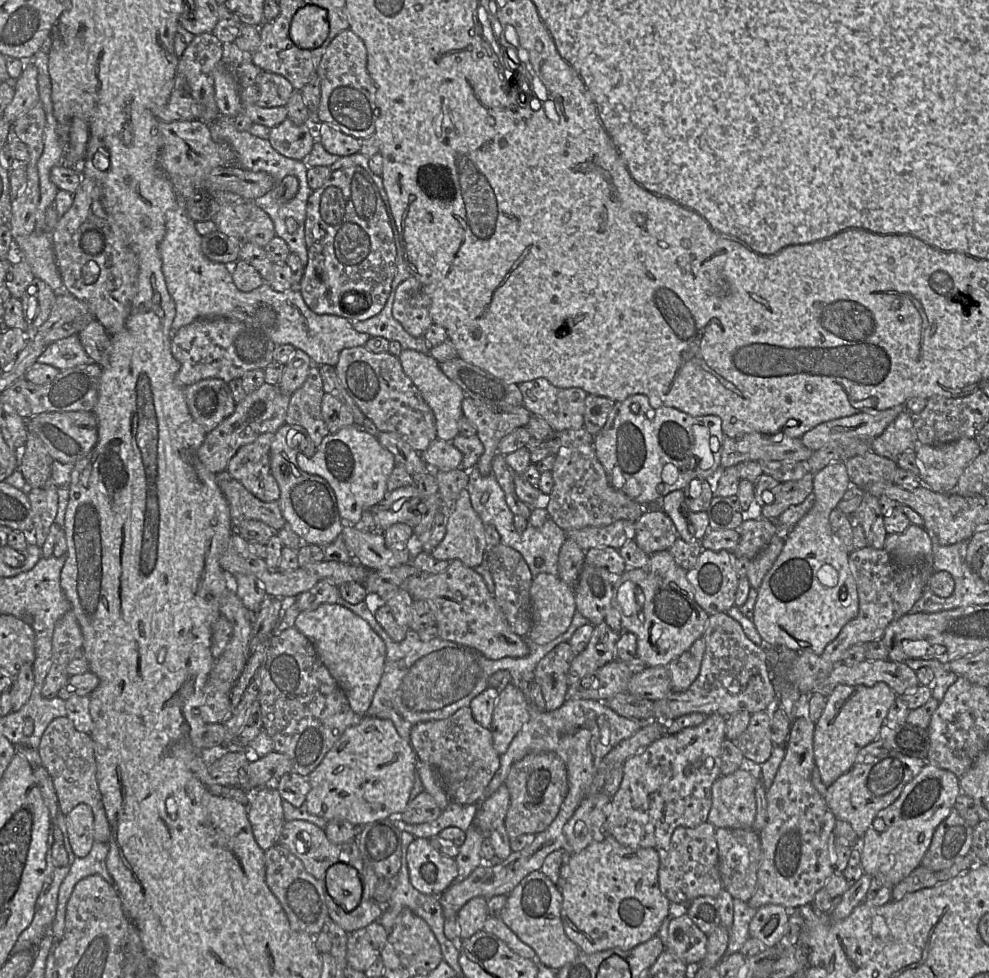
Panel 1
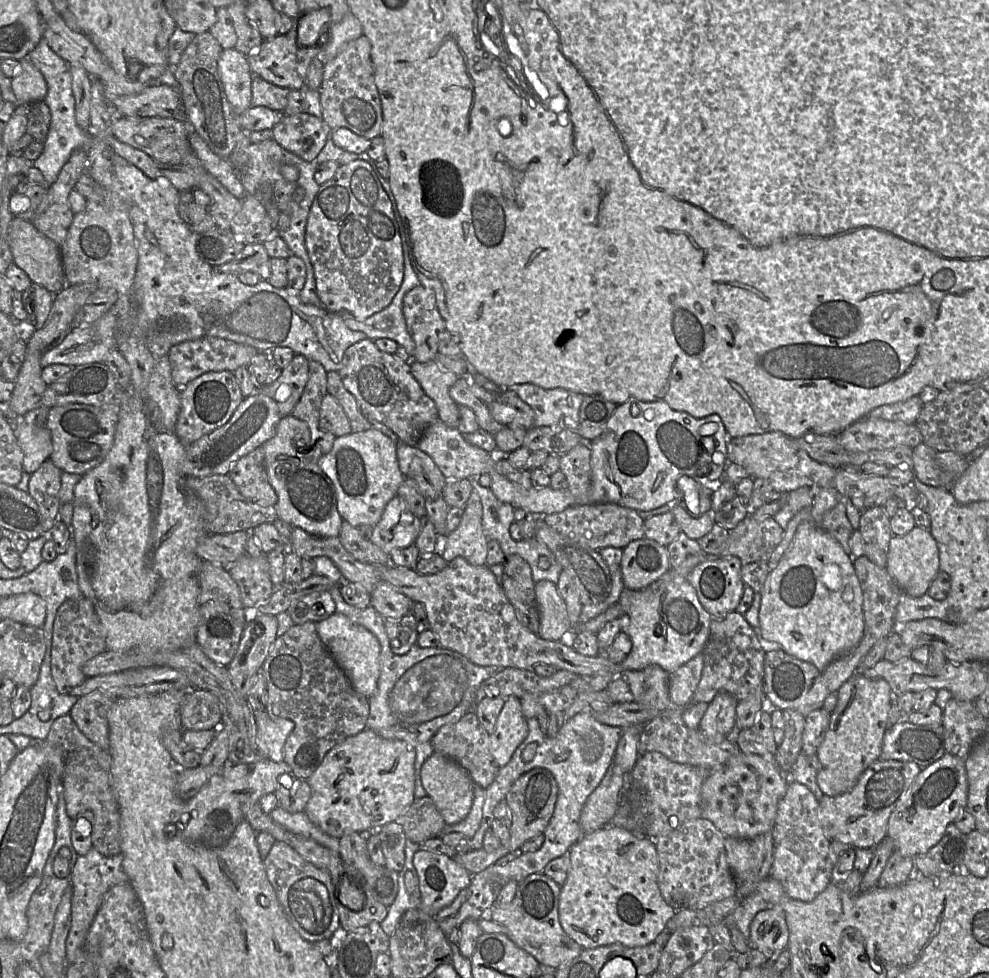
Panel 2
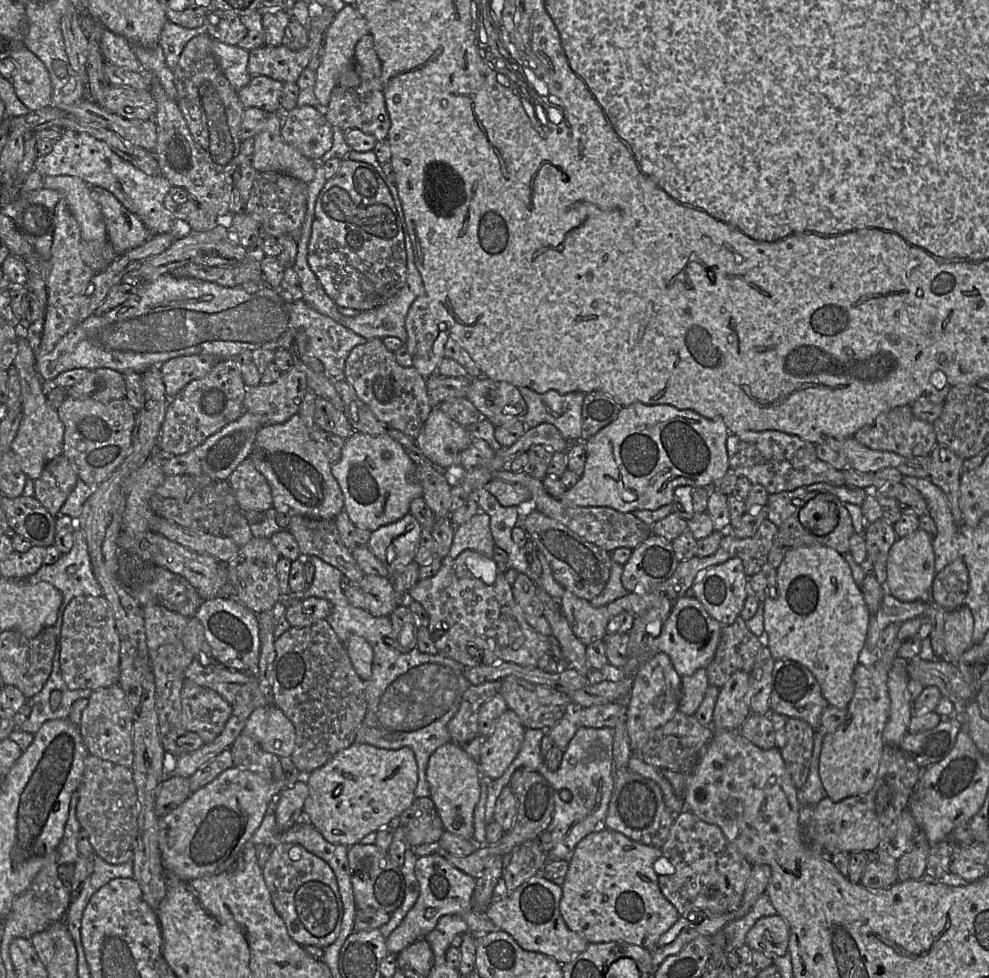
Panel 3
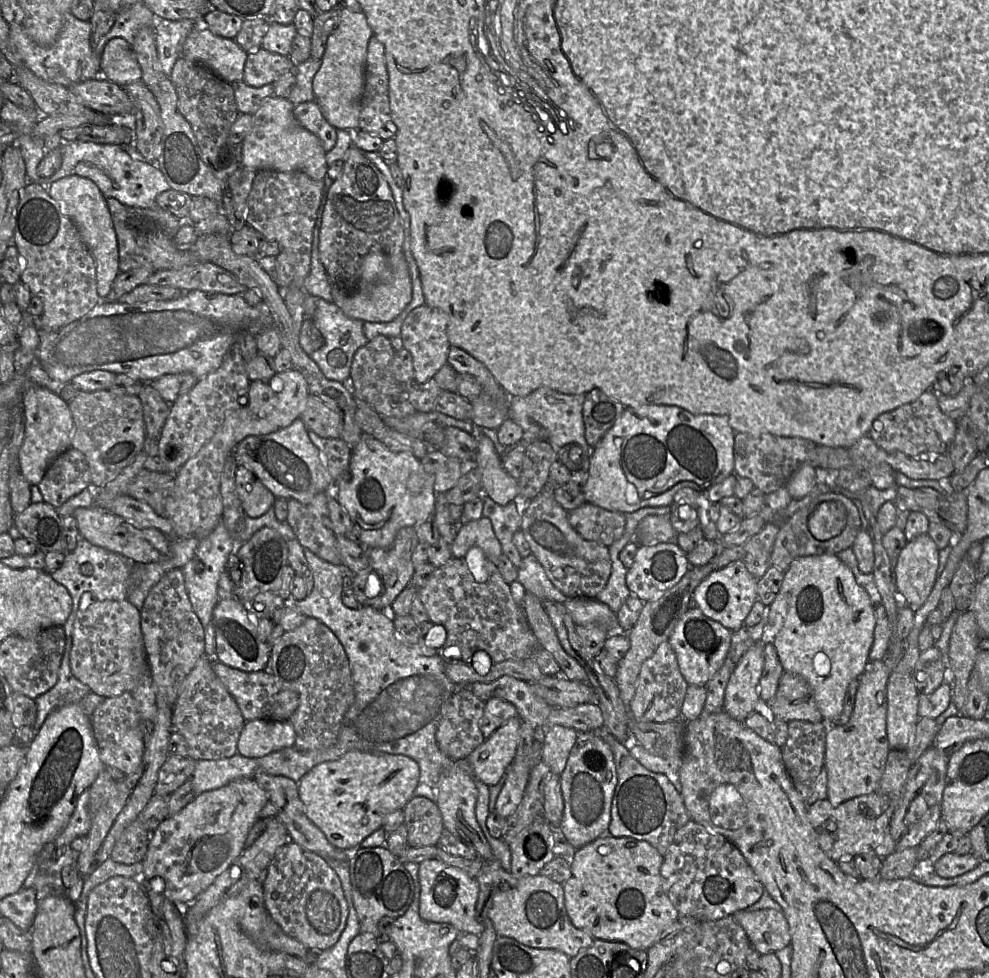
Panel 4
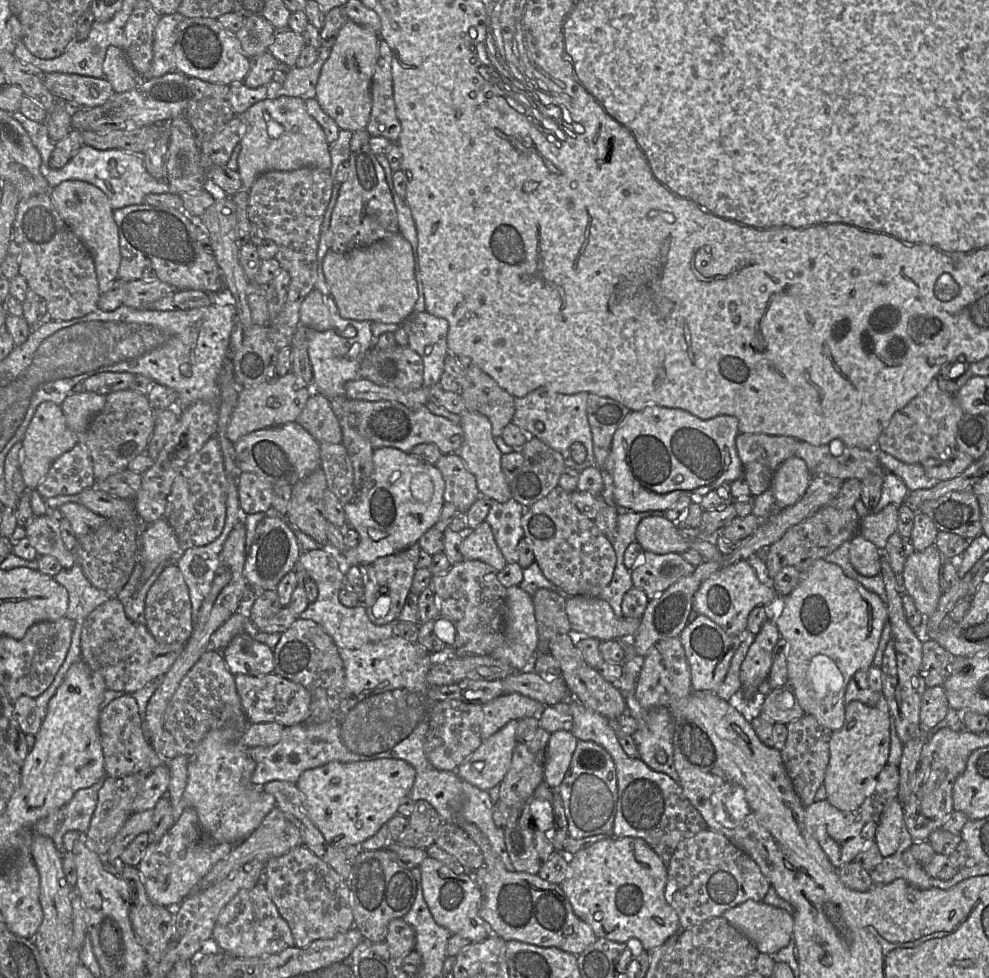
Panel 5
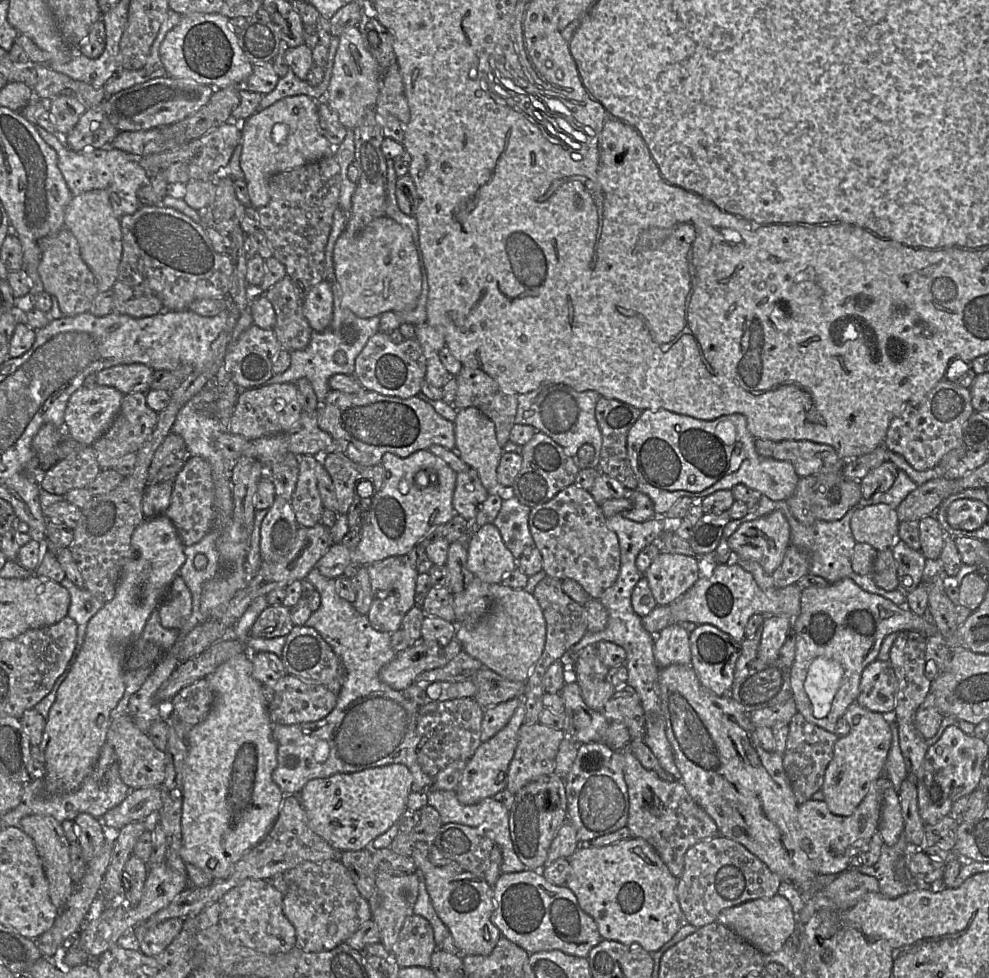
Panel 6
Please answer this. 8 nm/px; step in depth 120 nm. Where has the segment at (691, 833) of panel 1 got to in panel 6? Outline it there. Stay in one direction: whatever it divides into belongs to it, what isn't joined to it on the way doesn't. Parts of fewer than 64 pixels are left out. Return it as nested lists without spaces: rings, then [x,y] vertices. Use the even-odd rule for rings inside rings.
[[[718,834],[696,843],[686,851],[676,894],[686,921],[700,928],[715,922],[724,909],[775,896],[781,882],[779,875],[743,845]]]

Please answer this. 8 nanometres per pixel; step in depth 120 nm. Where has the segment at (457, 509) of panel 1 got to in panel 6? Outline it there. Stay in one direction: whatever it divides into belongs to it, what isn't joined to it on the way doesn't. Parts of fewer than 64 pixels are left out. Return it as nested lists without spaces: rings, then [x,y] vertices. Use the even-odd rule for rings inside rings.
[[[493,523],[471,526],[467,539],[467,568],[488,584],[502,582],[505,574],[517,567],[517,560],[506,547]]]

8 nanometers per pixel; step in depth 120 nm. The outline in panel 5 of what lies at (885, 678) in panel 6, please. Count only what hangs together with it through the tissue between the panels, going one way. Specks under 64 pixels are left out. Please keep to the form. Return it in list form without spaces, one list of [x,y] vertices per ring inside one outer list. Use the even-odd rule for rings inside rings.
[[[871,665],[867,670],[857,671],[849,681],[845,691],[845,706],[852,701],[875,706],[882,697],[881,669]]]

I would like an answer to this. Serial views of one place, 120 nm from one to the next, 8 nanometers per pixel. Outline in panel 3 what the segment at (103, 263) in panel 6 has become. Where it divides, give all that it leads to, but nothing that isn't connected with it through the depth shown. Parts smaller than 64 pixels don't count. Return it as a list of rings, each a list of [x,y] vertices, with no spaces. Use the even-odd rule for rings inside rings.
[[[43,176],[44,188],[60,192],[66,199],[68,206],[75,217],[80,230],[81,238],[88,243],[89,247],[94,247],[96,253],[101,249],[108,240],[106,224],[99,205],[91,198],[91,186],[82,179],[73,176]]]

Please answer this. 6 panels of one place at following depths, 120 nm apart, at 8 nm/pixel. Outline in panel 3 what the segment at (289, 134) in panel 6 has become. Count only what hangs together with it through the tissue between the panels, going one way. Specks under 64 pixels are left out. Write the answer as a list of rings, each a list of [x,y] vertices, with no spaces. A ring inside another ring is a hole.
[[[285,112],[268,113],[254,138],[252,165],[258,172],[279,172],[310,183],[315,177],[316,162],[287,144],[281,136]]]

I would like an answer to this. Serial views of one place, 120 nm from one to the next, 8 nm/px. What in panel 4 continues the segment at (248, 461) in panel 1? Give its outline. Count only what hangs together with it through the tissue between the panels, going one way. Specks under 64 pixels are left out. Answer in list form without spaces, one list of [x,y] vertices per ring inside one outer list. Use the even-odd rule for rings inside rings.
[[[244,466],[236,469],[235,487],[243,511],[248,517],[259,517],[274,506],[274,494]]]

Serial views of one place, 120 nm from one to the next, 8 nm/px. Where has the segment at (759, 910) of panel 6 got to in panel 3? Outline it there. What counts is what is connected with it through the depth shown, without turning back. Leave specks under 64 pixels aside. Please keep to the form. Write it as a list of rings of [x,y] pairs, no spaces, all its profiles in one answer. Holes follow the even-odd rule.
[[[778,914],[762,917],[755,922],[746,935],[746,945],[752,951],[771,958],[788,953],[789,927]]]

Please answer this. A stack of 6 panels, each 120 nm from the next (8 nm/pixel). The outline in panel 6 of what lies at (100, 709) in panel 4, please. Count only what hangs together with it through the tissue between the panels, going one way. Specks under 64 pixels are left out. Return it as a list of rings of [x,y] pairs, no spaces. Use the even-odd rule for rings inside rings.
[[[128,713],[111,720],[106,741],[117,756],[116,763],[122,781],[131,790],[160,788],[166,778],[166,751],[159,750],[148,735],[140,731]]]

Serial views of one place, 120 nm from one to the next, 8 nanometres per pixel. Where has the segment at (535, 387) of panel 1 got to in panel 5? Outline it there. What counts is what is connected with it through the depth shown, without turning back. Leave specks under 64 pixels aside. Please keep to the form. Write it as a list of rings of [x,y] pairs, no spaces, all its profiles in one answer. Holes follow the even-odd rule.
[[[540,387],[522,398],[514,398],[515,413],[511,422],[529,437],[538,438],[559,453],[570,450],[572,444],[579,442],[585,446],[587,454],[594,456],[592,433],[587,418],[588,394],[562,394],[548,387]]]

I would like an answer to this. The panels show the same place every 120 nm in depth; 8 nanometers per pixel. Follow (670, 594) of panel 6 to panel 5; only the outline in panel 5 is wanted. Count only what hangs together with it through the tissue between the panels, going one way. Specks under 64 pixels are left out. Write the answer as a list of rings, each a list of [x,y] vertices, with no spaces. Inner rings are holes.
[[[644,551],[631,569],[631,579],[633,587],[642,589],[649,599],[653,599],[679,579],[692,574],[695,568],[679,553]]]

